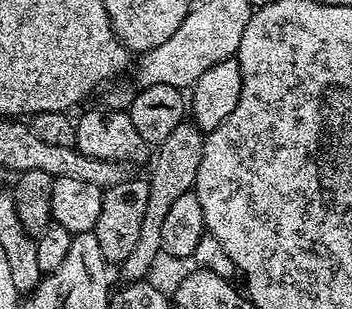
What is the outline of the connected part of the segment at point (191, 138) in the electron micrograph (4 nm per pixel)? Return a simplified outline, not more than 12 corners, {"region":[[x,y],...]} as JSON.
{"region":[[179,124],[151,158],[139,240],[119,263],[122,283],[148,279],[163,223],[196,187],[205,134]]}

